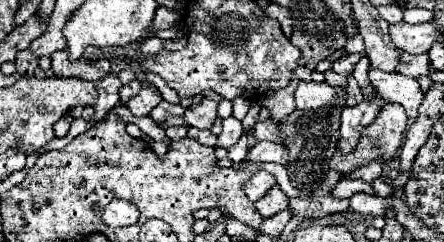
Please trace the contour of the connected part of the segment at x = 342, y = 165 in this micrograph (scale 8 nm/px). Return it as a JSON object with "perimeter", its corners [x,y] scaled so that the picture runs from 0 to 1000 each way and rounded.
{"perimeter":[[[867,426],[858,442],[858,459],[849,467],[845,500],[813,541],[804,607],[777,649],[773,649],[773,632],[759,607],[759,624],[745,649],[741,690],[764,707],[764,715],[786,715],[786,707],[813,698],[813,690],[831,682],[836,665],[854,665],[863,690],[872,690],[894,649],[894,632],[899,632],[899,616],[908,599],[908,574],[912,574],[912,541],[917,541],[917,475],[912,475],[908,442],[899,442],[899,426]]]}

